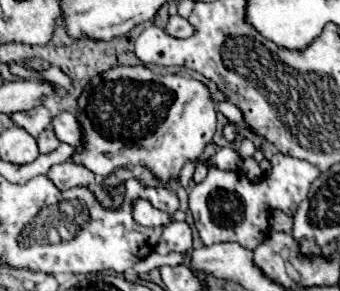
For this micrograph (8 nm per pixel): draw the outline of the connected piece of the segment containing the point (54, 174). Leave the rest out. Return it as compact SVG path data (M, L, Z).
M64 162L64 164L56 164L48 170L46 174L56 188L60 188L62 192L68 188L76 188L76 186L90 186L94 184L94 174L90 170L86 170L84 166L78 166L74 162Z

